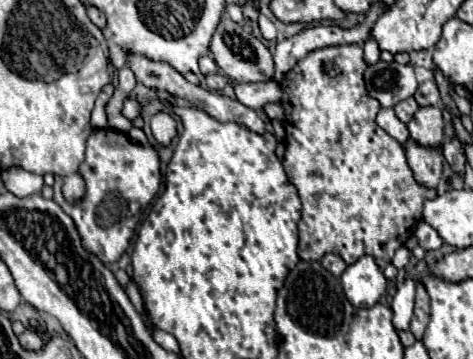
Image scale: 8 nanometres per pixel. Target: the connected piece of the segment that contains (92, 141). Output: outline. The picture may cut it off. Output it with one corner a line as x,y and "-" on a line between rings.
98,128
86,140
86,158
78,166
84,178
86,192
82,200
70,204
62,196
62,176
54,178
54,202
74,220
86,250
96,254
104,264
116,262
128,248
138,216
154,200
160,190
160,156
154,148
154,158
148,146
134,144
124,132
114,128

